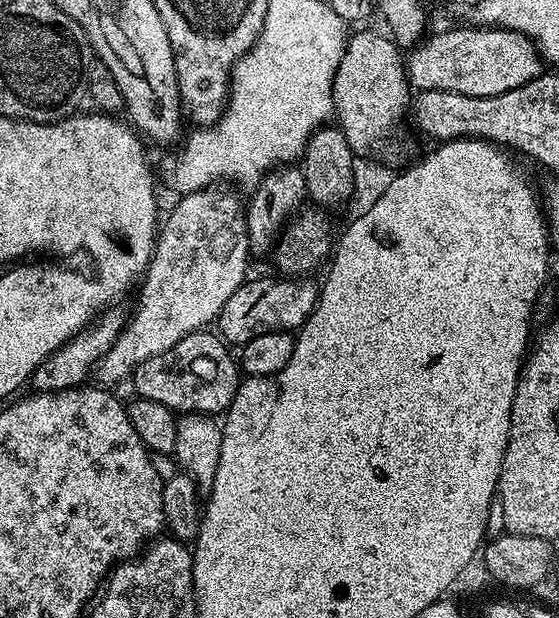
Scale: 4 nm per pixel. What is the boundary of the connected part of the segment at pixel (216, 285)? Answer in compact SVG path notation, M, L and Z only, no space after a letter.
M209 187L206 188L206 195L202 195L202 189L194 189L183 194L184 198L177 203L172 209L172 214L168 218L163 218L162 224L158 229L156 239L156 248L152 250L152 262L148 265L148 272L142 278L140 289L140 302L134 305L130 315L172 315L174 319L174 339L182 340L187 333L195 333L203 330L205 327L217 320L222 311L222 307L226 303L226 299L230 299L230 295L234 295L234 291L238 291L238 287L243 285L246 280L244 272L248 269L248 257L250 258L250 250L248 247L248 218L246 209L238 209L239 201L234 201L234 191L228 187Z

